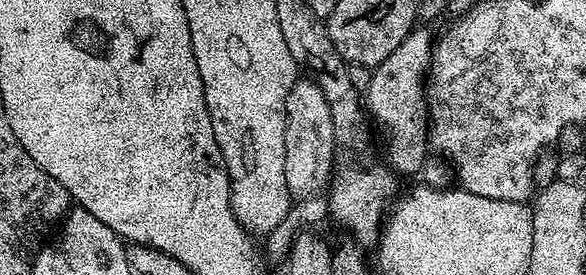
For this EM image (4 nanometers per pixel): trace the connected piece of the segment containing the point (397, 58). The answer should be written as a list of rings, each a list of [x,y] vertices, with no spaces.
[[[425,26],[414,27],[407,38],[403,38],[403,42],[399,42],[399,46],[395,46],[395,50],[377,64],[371,74],[371,86],[367,86],[363,94],[363,104],[372,123],[385,131],[384,163],[402,177],[419,171],[425,164],[425,155],[431,152],[428,145],[427,77],[435,36],[421,27]]]

